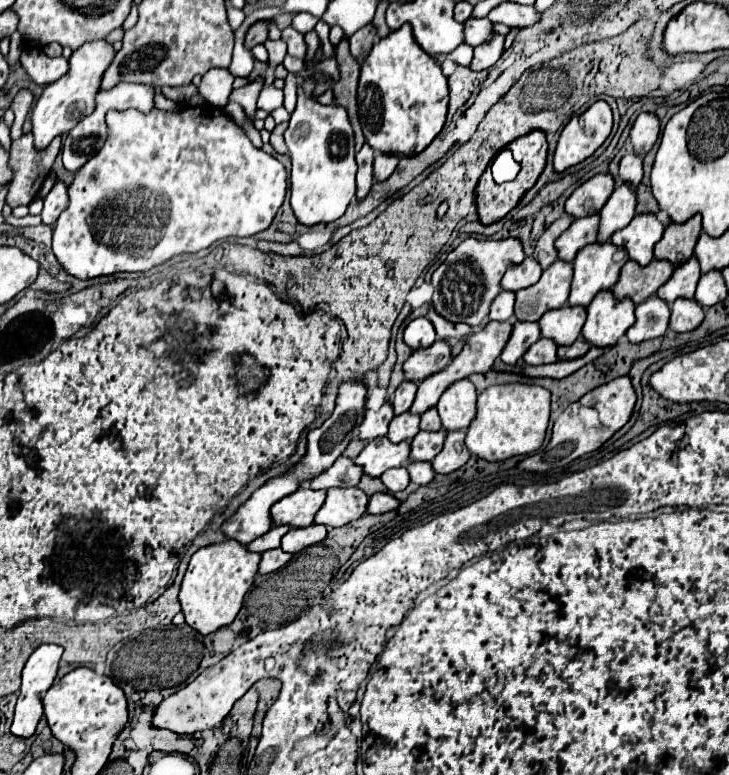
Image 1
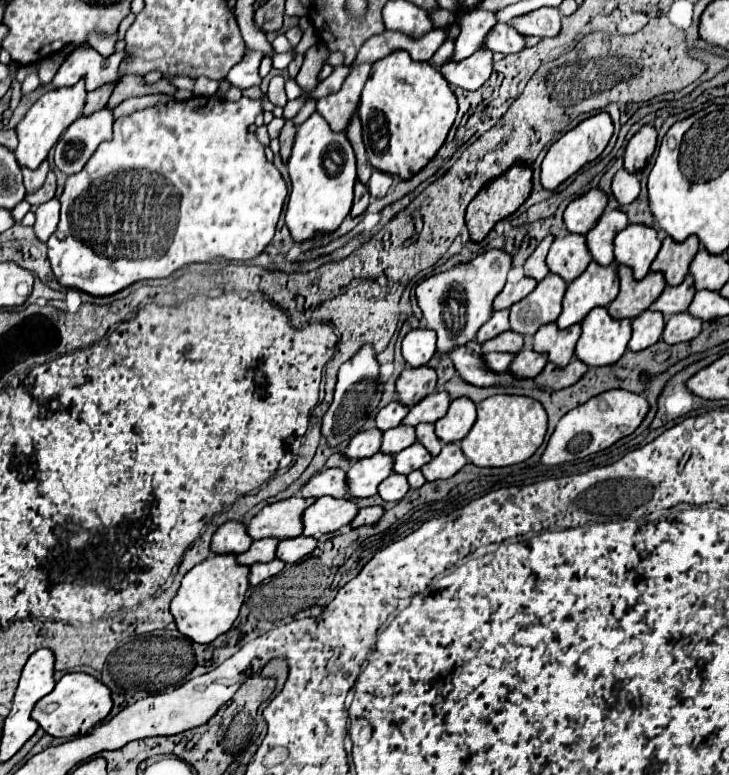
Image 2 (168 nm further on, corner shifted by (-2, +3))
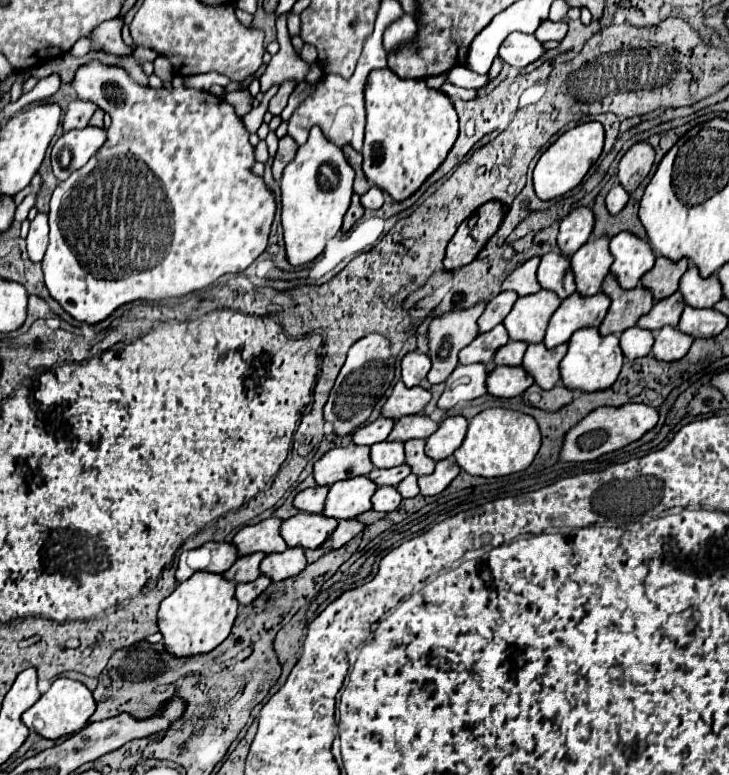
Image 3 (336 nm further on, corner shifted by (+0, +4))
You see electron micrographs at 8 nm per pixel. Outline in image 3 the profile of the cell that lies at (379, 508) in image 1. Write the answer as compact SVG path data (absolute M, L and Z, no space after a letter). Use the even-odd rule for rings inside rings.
M341 520L335 528L335 532L331 534L331 550L337 550L341 546L345 546L351 538L355 538L359 532L363 530L363 524L357 520Z

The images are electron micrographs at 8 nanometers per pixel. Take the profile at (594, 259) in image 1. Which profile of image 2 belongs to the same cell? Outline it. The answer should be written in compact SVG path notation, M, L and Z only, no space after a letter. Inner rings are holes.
M591 261L587 269L567 285L567 293L563 297L563 311L557 319L561 329L571 327L585 319L585 315L597 305L609 305L619 293L619 277L617 277L617 263L613 261L607 267L595 265Z

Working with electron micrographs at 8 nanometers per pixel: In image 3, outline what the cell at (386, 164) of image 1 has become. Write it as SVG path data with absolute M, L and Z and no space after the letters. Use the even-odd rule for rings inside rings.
M373 186L367 194L361 196L361 206L365 210L379 210L383 206L383 192L377 186Z

